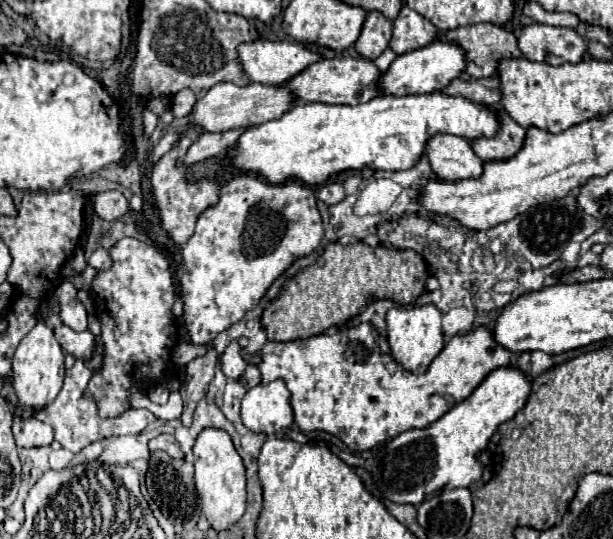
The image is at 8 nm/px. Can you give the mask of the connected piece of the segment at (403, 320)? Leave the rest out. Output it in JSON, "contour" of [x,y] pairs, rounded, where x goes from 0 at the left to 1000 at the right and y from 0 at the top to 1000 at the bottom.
{"contour":[[[708,564],[669,568],[669,571],[639,571],[630,583],[630,601],[633,601],[633,635],[639,646],[639,660],[646,664],[646,672],[653,672],[662,686],[669,686],[675,694],[695,690],[698,675],[724,646],[721,579]]]}

